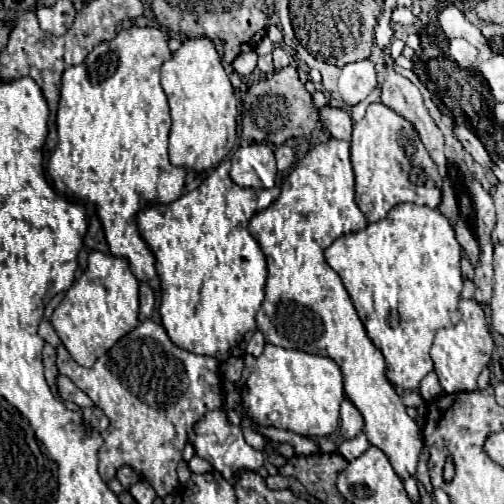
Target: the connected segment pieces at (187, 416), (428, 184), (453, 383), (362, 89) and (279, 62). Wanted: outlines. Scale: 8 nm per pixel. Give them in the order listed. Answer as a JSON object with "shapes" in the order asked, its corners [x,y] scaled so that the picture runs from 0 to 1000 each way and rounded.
{"shapes":[[[[304,635],[280,639],[264,659],[244,667],[212,702],[204,702],[185,730],[157,726],[125,687],[113,690],[113,730],[121,742],[137,746],[157,774],[165,774],[188,806],[196,806],[208,825],[220,833],[220,849],[208,853],[204,885],[194,897],[194,935],[208,956],[216,956],[228,937],[244,925],[264,929],[284,952],[292,952],[312,984],[327,988],[335,984],[351,964],[351,917],[359,913],[363,889],[375,873],[379,853],[387,841],[423,813],[435,813],[442,806],[438,786],[438,742],[435,742],[435,718],[415,706],[395,706],[383,698],[371,698],[355,687],[347,687],[327,651]]],[[[748,202],[728,214],[716,242],[700,250],[696,325],[704,341],[704,401],[728,440],[752,440],[796,401],[863,413],[875,401],[879,353],[831,278],[823,254],[764,206]]],[[[915,595],[911,615],[915,615],[911,643],[899,651],[871,655],[863,667],[863,679],[855,687],[855,710],[863,718],[863,738],[887,782],[942,774],[946,750],[950,750],[954,734],[970,722],[974,698],[978,698],[978,667],[962,639],[958,611],[950,611],[950,603],[942,595]]],[[[716,119],[681,131],[681,143],[673,151],[673,187],[685,206],[712,206],[744,179],[744,171],[744,131],[736,119]]],[[[546,91],[542,103],[542,127],[548,139],[556,139],[560,135],[569,133],[575,127],[577,113],[558,91]]]]}

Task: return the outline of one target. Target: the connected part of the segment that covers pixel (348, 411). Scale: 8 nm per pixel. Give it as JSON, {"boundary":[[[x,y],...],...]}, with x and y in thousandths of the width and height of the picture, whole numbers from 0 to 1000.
{"boundary":[[[685,790],[677,802],[677,861],[681,869],[704,869],[712,857],[720,857],[720,825],[704,802]]]}

